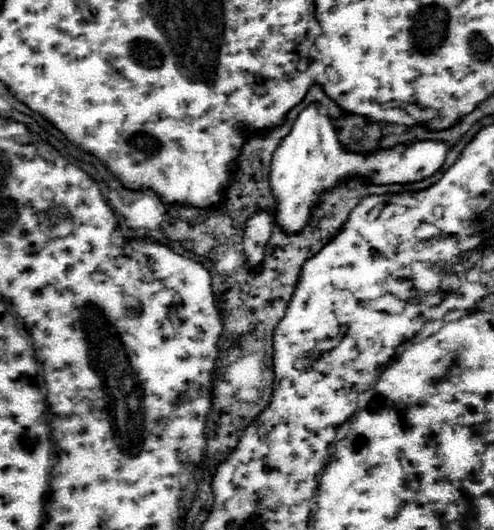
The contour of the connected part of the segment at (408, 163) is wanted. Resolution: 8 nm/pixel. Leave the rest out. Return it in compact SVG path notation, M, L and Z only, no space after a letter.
M318 104L306 106L294 120L292 130L278 144L270 162L270 186L276 198L276 222L286 232L300 232L308 224L312 204L316 204L318 194L336 186L348 176L366 178L372 184L406 184L418 182L440 170L450 150L448 142L442 140L418 140L412 144L396 144L392 148L382 148L370 154L346 150L336 134L330 116L320 114Z

